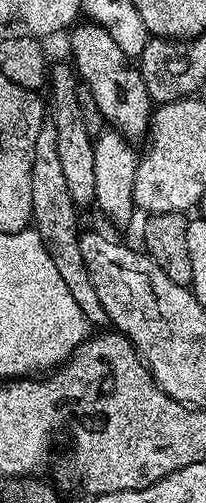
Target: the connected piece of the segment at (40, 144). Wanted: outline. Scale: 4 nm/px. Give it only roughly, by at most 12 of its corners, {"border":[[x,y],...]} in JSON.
{"border":[[44,118],[31,154],[34,230],[73,301],[108,326],[81,257],[77,204]]}

